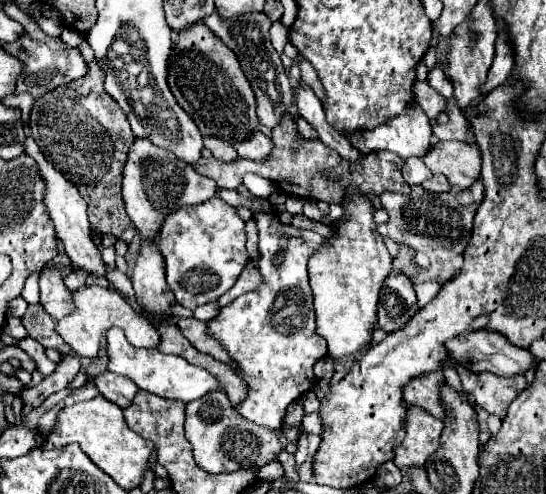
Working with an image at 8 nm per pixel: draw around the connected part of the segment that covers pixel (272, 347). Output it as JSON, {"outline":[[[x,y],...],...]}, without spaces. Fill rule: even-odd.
{"outline":[[[245,185],[235,189],[243,201],[265,203],[269,209],[251,209],[259,229],[259,273],[265,279],[257,291],[245,293],[221,307],[219,315],[207,323],[209,333],[223,343],[229,355],[239,363],[239,375],[251,387],[247,399],[237,407],[239,413],[269,429],[279,429],[285,409],[303,393],[315,387],[313,365],[327,355],[327,341],[315,333],[315,311],[311,303],[311,287],[307,279],[307,261],[319,251],[327,239],[315,231],[301,231],[293,225],[283,225],[271,211],[269,199],[255,197]],[[285,249],[285,261],[275,267],[271,259]]]}

